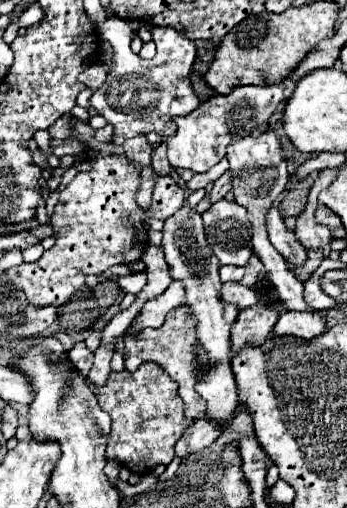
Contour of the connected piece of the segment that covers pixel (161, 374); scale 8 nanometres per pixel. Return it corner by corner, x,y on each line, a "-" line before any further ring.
141,363
135,373
129,373
127,369
121,373
111,373
103,387
95,387
93,383
89,383
89,387
97,395
101,409
111,415
111,437
109,437
109,445
105,451
107,459
119,461
121,465
125,465
137,475
145,475
153,471
157,465
169,465
173,461
175,457
173,447
183,435
183,431
193,425
193,421
185,417
183,399
177,393
179,385
167,375
167,371
163,371
157,363

